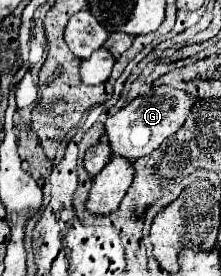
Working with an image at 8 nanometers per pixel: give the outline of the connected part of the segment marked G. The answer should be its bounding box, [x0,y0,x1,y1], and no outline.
[105,86,197,162]

